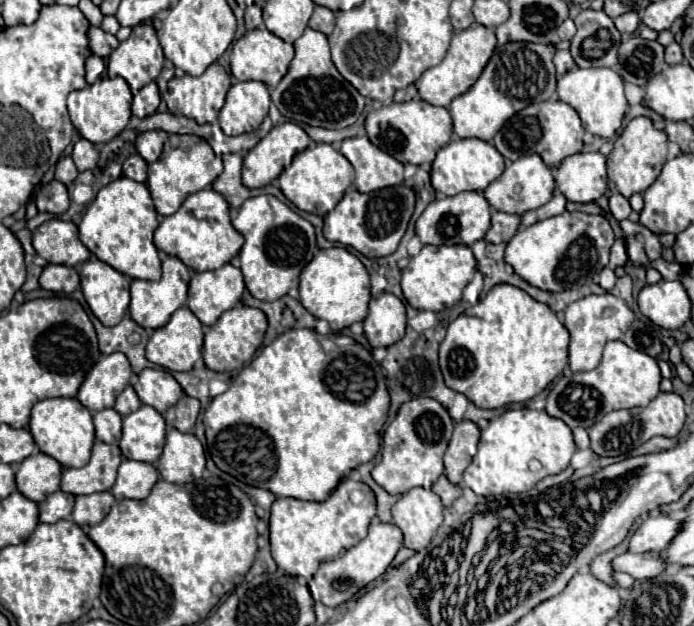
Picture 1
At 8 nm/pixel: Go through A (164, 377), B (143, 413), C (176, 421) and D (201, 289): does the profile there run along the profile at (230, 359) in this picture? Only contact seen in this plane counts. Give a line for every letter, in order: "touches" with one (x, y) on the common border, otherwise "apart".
A: apart
B: apart
C: apart
D: touches (222, 313)

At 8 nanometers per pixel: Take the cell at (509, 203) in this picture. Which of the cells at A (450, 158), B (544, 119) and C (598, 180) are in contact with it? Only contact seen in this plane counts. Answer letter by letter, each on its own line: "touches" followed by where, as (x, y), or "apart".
A: touches (496, 178)
B: touches (533, 154)
C: touches (553, 179)

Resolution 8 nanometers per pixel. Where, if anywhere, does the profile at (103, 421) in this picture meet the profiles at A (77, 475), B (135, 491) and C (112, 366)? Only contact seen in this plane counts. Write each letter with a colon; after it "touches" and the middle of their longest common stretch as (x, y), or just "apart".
A: touches (106, 442)
B: apart
C: touches (102, 409)

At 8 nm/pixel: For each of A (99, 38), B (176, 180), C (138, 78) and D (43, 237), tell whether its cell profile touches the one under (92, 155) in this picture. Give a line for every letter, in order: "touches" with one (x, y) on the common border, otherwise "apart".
A: apart
B: apart
C: apart
D: apart

